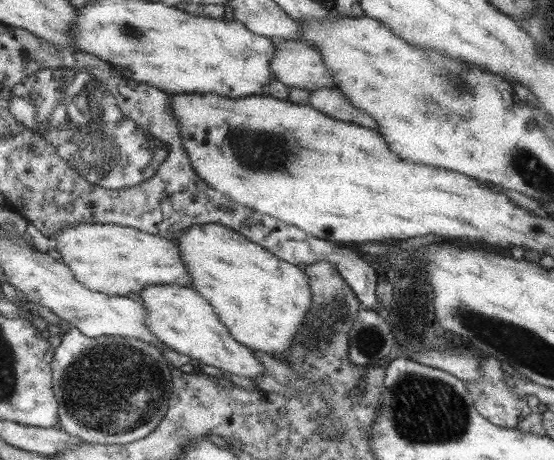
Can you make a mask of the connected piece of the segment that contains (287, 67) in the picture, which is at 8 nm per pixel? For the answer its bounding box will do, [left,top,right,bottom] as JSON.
[269,39,332,91]

